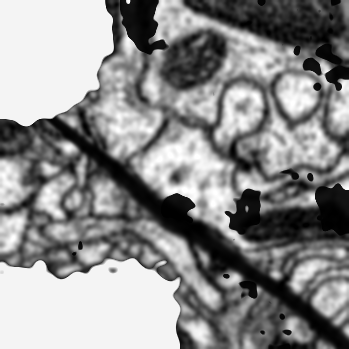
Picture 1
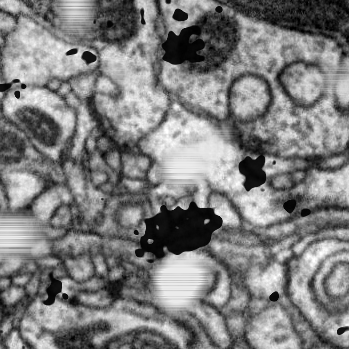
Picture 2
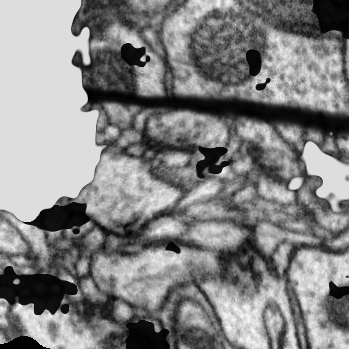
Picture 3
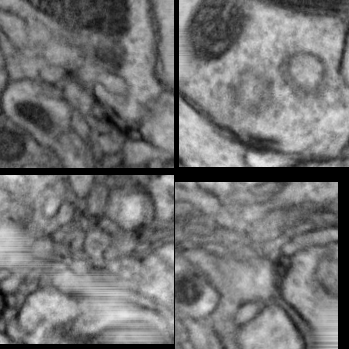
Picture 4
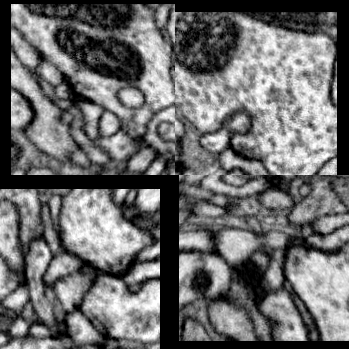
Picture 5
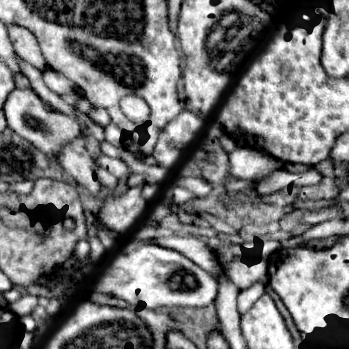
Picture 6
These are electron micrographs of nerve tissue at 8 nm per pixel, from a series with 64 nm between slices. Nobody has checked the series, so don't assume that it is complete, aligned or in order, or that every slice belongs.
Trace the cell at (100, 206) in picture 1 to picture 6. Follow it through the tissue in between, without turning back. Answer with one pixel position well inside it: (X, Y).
(78, 163)

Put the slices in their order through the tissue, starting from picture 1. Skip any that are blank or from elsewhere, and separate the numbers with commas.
1, 2, 4, 6, 5, 3

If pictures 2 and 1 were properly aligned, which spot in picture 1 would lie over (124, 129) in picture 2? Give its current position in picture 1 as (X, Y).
(112, 145)

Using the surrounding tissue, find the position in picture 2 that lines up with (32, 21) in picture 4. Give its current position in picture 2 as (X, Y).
(32, 26)

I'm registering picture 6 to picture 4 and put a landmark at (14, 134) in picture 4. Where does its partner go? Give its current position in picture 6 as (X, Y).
(23, 147)

